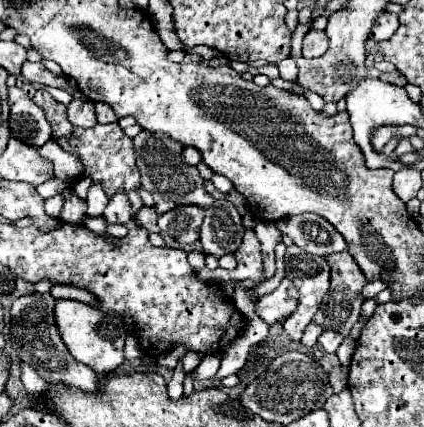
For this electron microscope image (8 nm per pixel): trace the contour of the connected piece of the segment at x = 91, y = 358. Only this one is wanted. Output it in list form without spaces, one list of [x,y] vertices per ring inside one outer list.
[[[57,299],[53,313],[55,313],[55,325],[59,329],[59,335],[67,345],[69,353],[77,361],[85,363],[99,375],[107,375],[123,363],[123,345],[125,345],[127,329],[123,321],[119,321],[119,317],[105,315],[103,311],[87,303],[67,301],[67,299]]]

